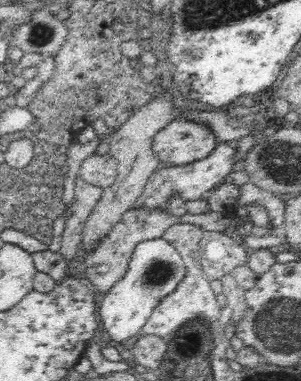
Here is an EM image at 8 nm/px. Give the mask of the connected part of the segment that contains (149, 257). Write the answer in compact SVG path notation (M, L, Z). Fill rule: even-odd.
M161 238L139 242L133 249L123 278L117 281L109 292L100 296L98 314L111 342L121 347L130 337L135 336L148 321L156 304L159 304L165 295L174 291L186 272L181 254L167 240Z

